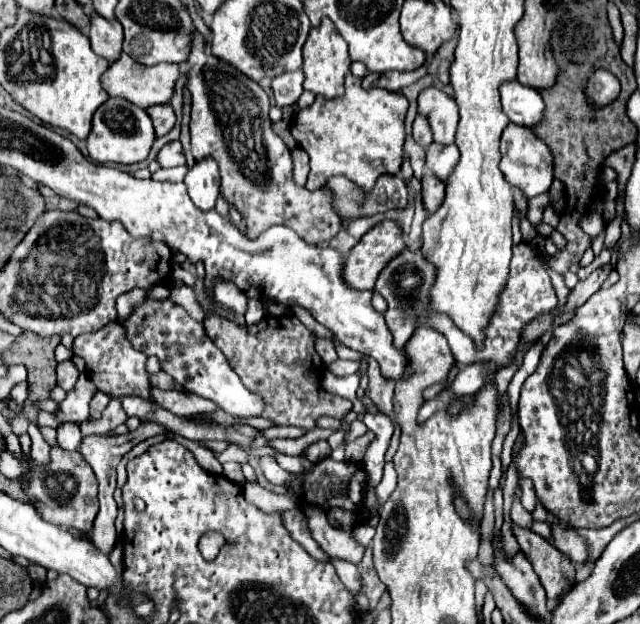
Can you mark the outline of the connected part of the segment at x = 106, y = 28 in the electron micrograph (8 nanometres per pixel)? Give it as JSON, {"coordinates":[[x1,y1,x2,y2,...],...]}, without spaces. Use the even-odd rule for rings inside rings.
{"coordinates":[[90,13,90,43,94,53,106,57,110,63,120,57,122,51,122,27,118,21,106,21,98,13]]}

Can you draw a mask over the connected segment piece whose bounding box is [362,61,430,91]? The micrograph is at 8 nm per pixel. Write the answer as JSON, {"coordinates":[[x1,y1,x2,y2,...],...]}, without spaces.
{"coordinates":[[426,61,422,67,418,67,416,71,410,71,410,73,368,73,362,79,362,87,364,89,382,87,382,89,388,89,388,91,400,91,402,87,412,85,414,81,424,77,428,65,430,65,430,61]]}

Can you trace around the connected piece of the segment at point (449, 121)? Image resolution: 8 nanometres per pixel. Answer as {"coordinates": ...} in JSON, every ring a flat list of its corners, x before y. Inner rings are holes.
{"coordinates":[[428,87,418,97,418,113,430,119,434,141,442,145,454,143,458,125,458,105,452,97,436,87]]}

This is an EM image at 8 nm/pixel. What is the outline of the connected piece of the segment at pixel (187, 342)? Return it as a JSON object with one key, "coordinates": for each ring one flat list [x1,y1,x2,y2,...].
{"coordinates":[[146,297,136,305,126,321,122,321,126,337,136,351,146,353,146,357,158,357,162,371,172,375,186,391,196,393,214,401,220,409,240,417,258,417,264,409,262,399,254,397,240,381,236,371,230,367,222,351,206,335,202,323,194,321,180,305,170,299]]}

